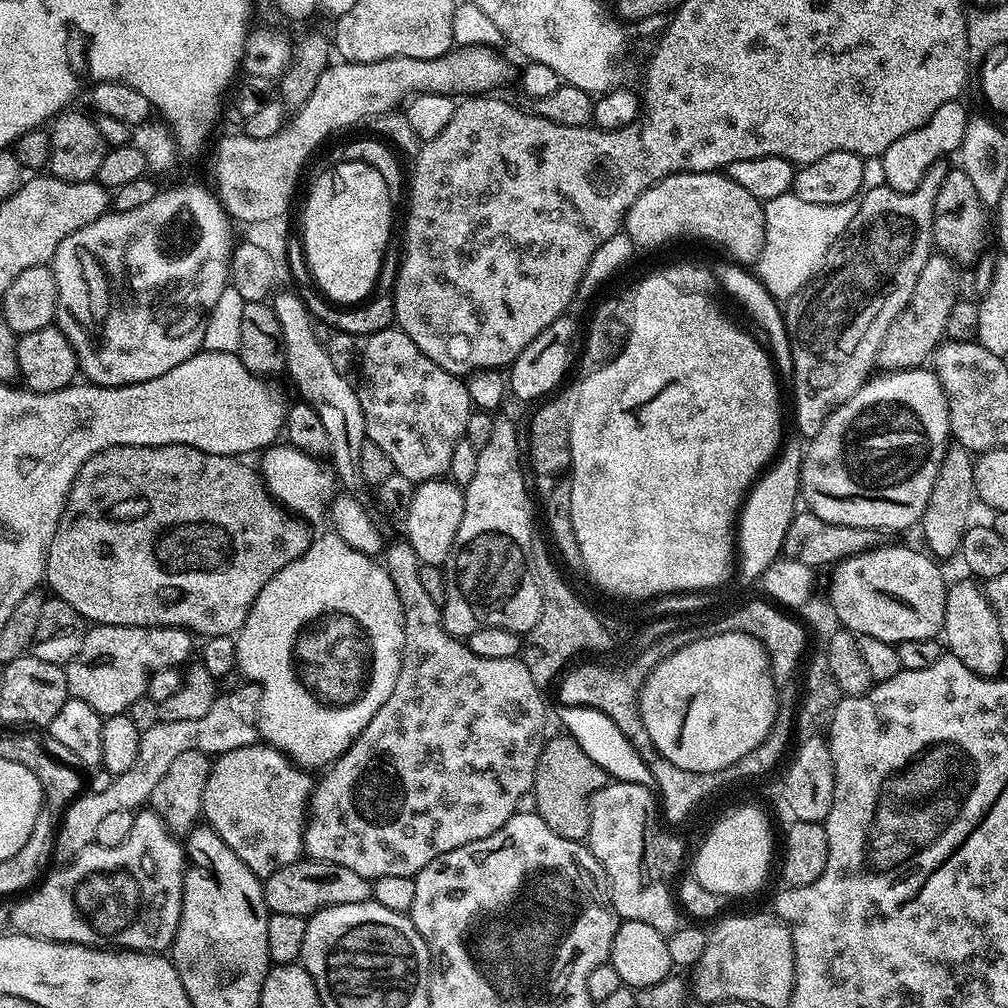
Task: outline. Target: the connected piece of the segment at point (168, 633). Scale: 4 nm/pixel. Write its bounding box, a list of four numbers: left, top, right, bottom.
[64,624,193,718]

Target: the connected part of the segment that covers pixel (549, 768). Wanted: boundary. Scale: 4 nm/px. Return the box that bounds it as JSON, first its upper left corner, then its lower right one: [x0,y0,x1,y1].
[531,734,609,841]

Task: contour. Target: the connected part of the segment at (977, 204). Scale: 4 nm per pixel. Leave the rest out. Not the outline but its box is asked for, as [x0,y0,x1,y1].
[932,166,990,266]

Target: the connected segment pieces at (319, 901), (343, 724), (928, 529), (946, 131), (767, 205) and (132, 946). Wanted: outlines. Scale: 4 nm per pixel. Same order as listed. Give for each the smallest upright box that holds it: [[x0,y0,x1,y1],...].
[[263,858,372,918],[236,534,404,766],[918,446,976,557],[883,100,970,192],[754,194,856,302],[10,810,186,954]]

